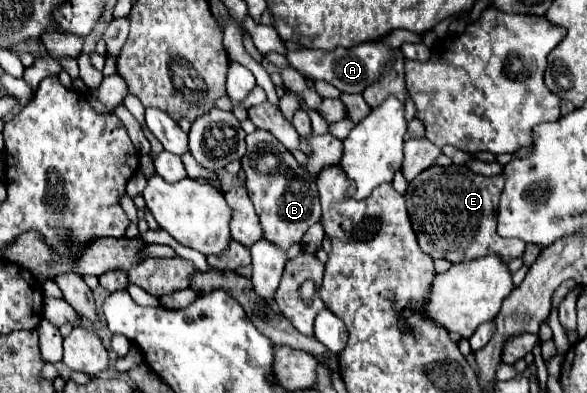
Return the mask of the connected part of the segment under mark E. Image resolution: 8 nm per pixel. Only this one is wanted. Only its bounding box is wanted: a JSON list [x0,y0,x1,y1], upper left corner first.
[406,165,526,263]

